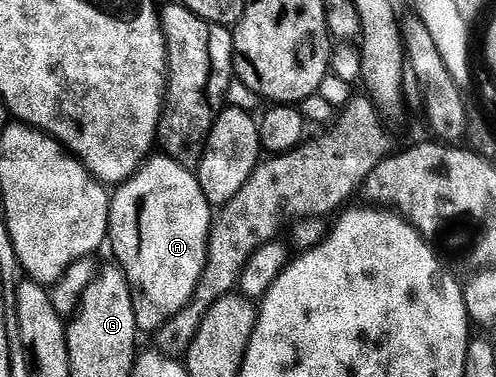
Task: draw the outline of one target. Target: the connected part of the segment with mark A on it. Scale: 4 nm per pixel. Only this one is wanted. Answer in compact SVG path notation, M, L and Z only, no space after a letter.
M164 154L148 157L129 181L120 183L114 189L107 209L109 244L114 261L123 269L134 291L136 324L140 331L157 332L162 324L189 303L206 264L214 213L196 173Z

